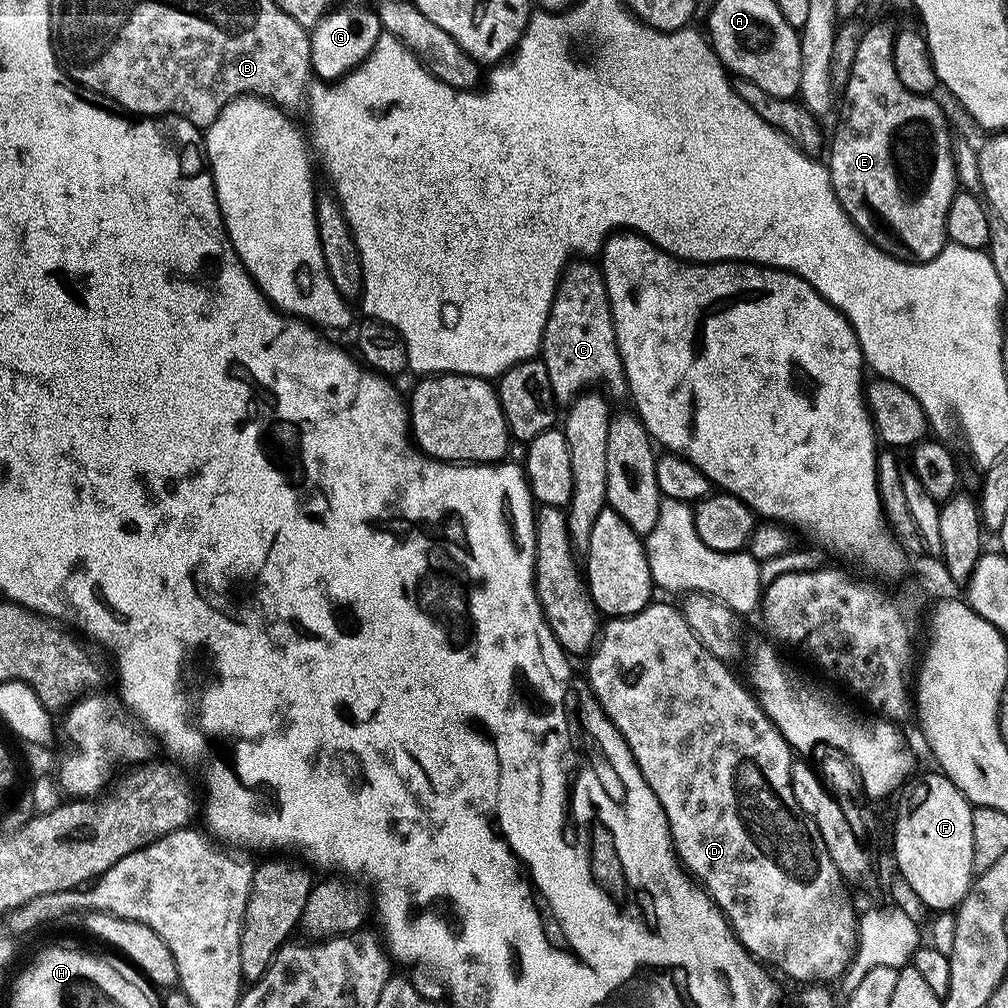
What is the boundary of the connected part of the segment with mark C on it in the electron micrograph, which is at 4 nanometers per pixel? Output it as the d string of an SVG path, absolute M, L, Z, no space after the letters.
M577 259L564 268L558 283L558 293L552 300L540 336L539 355L547 372L553 401L557 405L571 405L585 388L596 386L602 380L614 397L627 397L628 380L617 350L616 328L612 324L611 304L603 273L587 259Z

